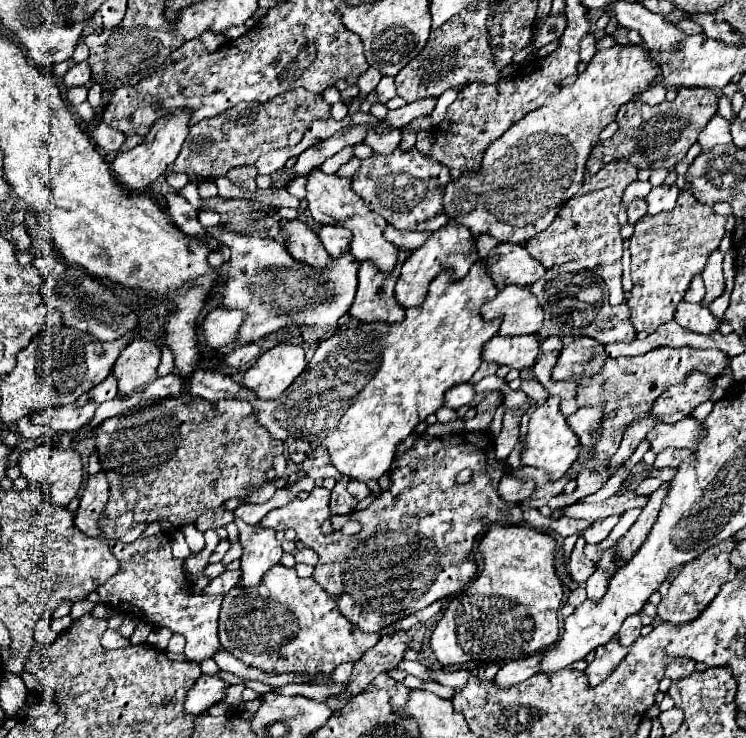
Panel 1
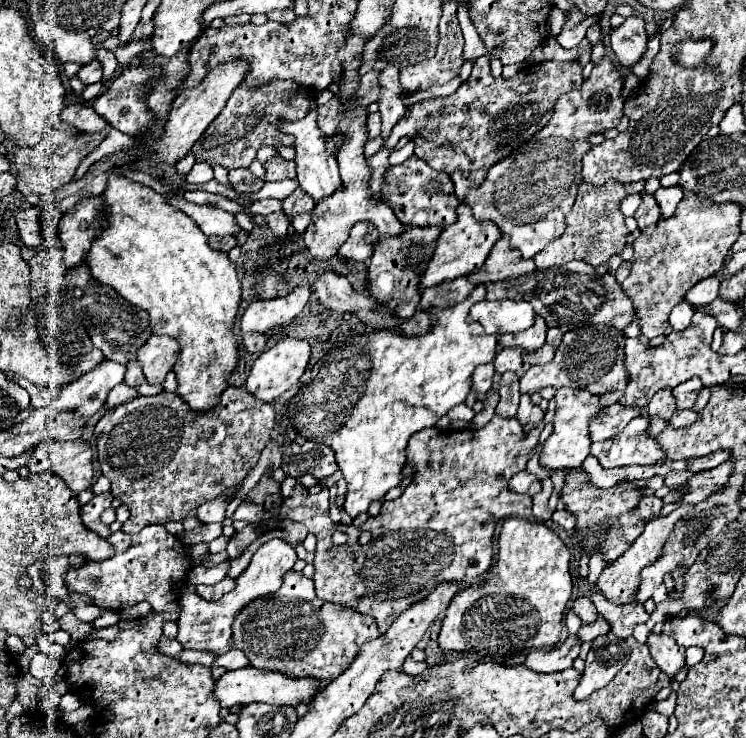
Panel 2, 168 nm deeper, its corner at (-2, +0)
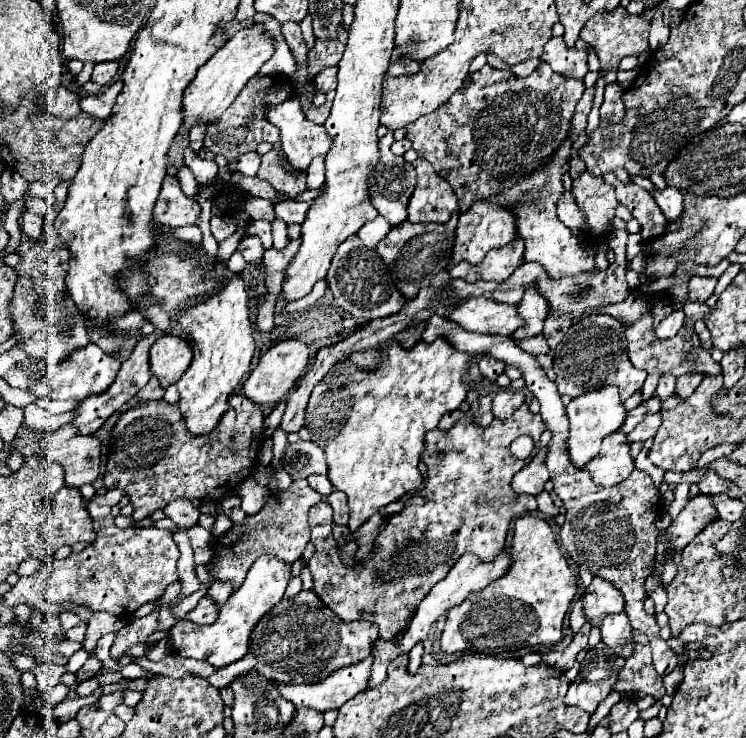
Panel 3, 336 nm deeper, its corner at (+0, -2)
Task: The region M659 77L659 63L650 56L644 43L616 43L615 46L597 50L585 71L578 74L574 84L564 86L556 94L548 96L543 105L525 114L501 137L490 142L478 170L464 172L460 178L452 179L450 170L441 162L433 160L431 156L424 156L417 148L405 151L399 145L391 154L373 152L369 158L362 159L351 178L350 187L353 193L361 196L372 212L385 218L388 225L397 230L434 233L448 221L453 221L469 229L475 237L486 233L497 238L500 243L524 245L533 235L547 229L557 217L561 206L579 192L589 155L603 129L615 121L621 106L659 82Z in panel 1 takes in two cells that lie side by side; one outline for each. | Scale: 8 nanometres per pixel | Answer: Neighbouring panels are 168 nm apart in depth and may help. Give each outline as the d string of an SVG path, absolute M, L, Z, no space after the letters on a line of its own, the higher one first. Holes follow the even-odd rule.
M616 43L615 46L597 50L585 71L578 74L574 84L564 86L556 94L548 96L543 105L525 114L501 137L490 142L478 170L464 172L460 178L448 182L442 198L445 215L449 221L469 229L475 237L486 233L497 238L500 243L524 245L533 235L547 229L557 217L561 206L579 192L589 155L603 129L615 121L621 106L659 82L659 77L659 63L650 56L644 43Z
M397 146L391 154L373 152L369 158L362 159L357 172L351 178L353 193L359 194L365 204L385 218L388 225L405 232L436 232L449 221L442 206L445 186L452 179L447 166L424 156L417 148L402 150Z

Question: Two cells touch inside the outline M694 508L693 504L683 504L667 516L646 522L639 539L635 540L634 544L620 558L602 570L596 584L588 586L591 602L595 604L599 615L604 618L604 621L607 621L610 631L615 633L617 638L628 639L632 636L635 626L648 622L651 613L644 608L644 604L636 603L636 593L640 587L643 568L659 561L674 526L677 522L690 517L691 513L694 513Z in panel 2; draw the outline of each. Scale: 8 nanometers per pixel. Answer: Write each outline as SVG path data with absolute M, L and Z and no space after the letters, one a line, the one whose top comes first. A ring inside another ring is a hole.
M683 504L677 510L667 514L667 516L661 516L646 522L645 529L639 539L635 540L634 544L620 558L617 558L615 562L608 564L602 570L596 583L598 594L603 595L604 599L610 600L613 604L636 603L636 593L640 587L643 568L655 564L655 561L659 561L674 526L676 526L677 522L690 517L691 513L694 513L694 508L695 505L693 504Z
M590 584L588 588L591 602L595 604L599 615L607 621L610 631L615 633L617 638L628 639L632 636L635 626L648 622L651 613L644 608L644 604L613 604L610 600L604 599L603 595L598 594L596 584Z

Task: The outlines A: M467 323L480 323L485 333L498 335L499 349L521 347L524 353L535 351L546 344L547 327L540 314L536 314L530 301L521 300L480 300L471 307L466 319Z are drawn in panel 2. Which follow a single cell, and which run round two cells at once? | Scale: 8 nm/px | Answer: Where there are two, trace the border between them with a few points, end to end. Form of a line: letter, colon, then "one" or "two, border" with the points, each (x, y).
A: two, border (535, 313), (533, 323), (525, 329), (498, 335)

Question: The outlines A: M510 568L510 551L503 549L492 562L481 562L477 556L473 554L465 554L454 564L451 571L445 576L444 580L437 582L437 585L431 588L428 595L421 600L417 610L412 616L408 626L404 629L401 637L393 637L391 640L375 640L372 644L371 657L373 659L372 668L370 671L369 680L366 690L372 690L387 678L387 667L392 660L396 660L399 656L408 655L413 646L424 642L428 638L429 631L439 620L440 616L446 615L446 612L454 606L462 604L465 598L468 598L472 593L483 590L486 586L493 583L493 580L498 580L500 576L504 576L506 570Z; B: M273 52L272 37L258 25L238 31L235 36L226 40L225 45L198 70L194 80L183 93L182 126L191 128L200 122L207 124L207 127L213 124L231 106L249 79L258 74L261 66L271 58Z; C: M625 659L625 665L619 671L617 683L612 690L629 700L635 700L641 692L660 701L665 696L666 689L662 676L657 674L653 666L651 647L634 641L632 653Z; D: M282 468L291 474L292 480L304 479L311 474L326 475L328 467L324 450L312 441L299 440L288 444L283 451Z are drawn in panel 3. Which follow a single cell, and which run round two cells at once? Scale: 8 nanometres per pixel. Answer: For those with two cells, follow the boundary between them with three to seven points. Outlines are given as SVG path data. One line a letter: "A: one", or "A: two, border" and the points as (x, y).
A: one
B: one
C: one
D: one

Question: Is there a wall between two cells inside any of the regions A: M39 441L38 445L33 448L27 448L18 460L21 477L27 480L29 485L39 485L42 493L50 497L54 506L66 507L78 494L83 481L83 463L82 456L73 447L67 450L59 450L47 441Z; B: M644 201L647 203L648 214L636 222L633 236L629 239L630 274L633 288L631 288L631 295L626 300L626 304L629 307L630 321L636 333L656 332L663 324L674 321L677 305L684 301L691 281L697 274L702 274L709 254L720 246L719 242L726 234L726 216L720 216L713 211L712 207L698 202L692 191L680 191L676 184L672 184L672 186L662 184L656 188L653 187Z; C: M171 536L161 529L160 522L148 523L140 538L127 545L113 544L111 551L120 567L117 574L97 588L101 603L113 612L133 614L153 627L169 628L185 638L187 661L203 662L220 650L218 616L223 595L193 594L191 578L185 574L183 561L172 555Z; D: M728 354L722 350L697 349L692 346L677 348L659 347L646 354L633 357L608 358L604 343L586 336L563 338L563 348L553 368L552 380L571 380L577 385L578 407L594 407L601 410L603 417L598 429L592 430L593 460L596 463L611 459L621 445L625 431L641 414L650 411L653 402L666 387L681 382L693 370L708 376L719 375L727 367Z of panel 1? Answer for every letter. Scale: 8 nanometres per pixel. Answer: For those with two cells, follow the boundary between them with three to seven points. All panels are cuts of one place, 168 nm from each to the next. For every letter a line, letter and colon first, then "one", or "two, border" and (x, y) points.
A: one
B: two, border (680, 191), (674, 206), (670, 210), (661, 213), (648, 213)
C: one
D: two, border (606, 357), (599, 370), (590, 376), (584, 375), (576, 383)

